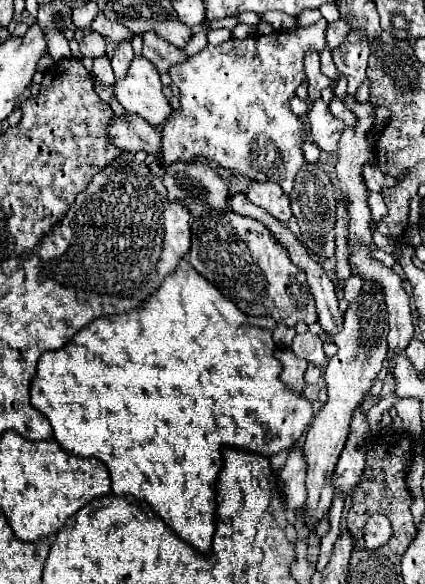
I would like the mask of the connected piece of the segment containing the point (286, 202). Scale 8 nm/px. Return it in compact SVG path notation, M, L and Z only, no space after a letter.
M262 181L262 183L252 183L246 191L246 197L258 205L264 207L272 217L276 217L280 223L288 223L292 219L292 209L290 209L290 197L284 195L284 191L272 183L272 181Z

